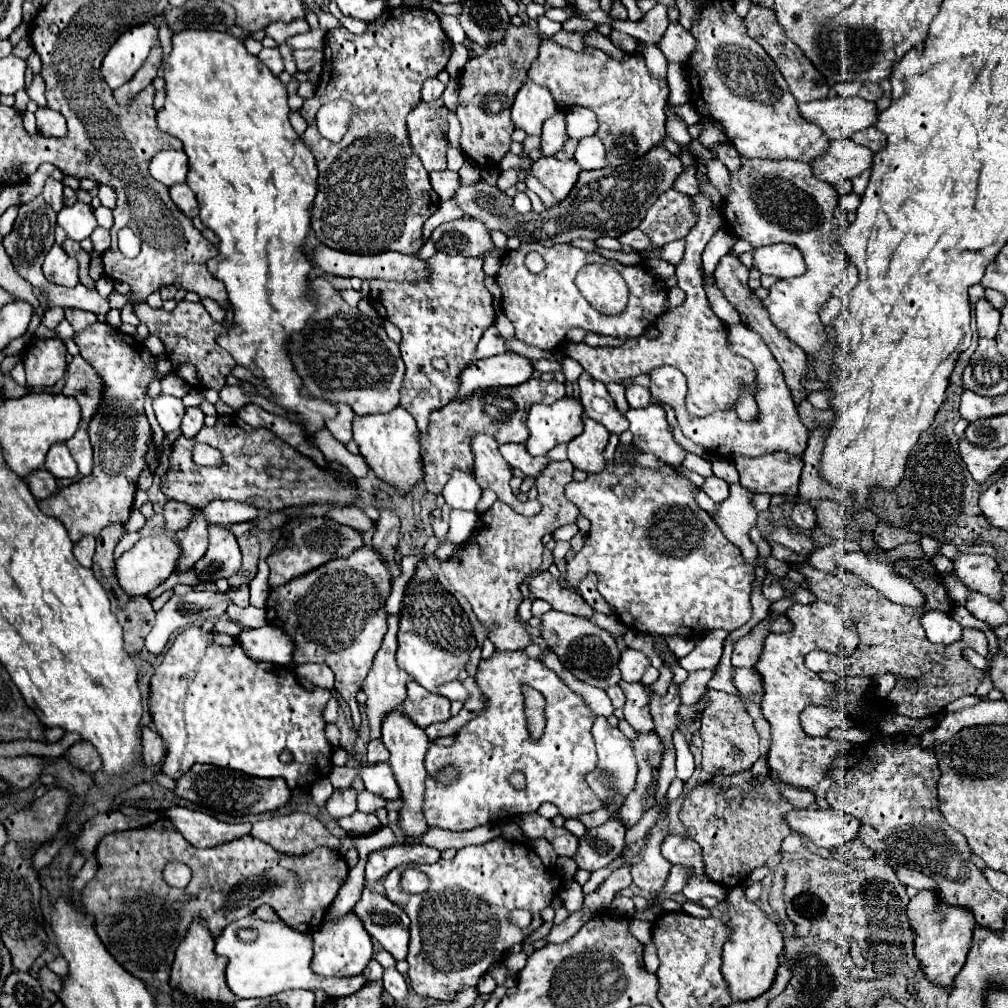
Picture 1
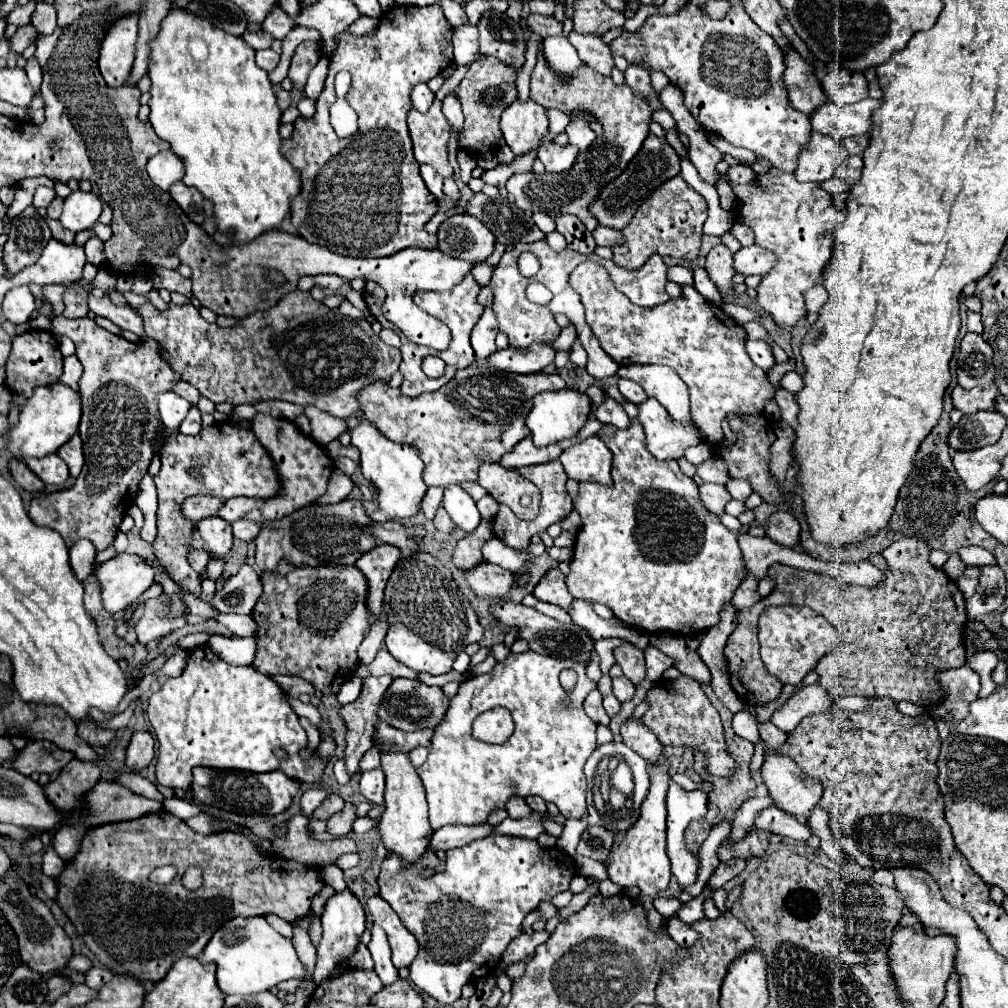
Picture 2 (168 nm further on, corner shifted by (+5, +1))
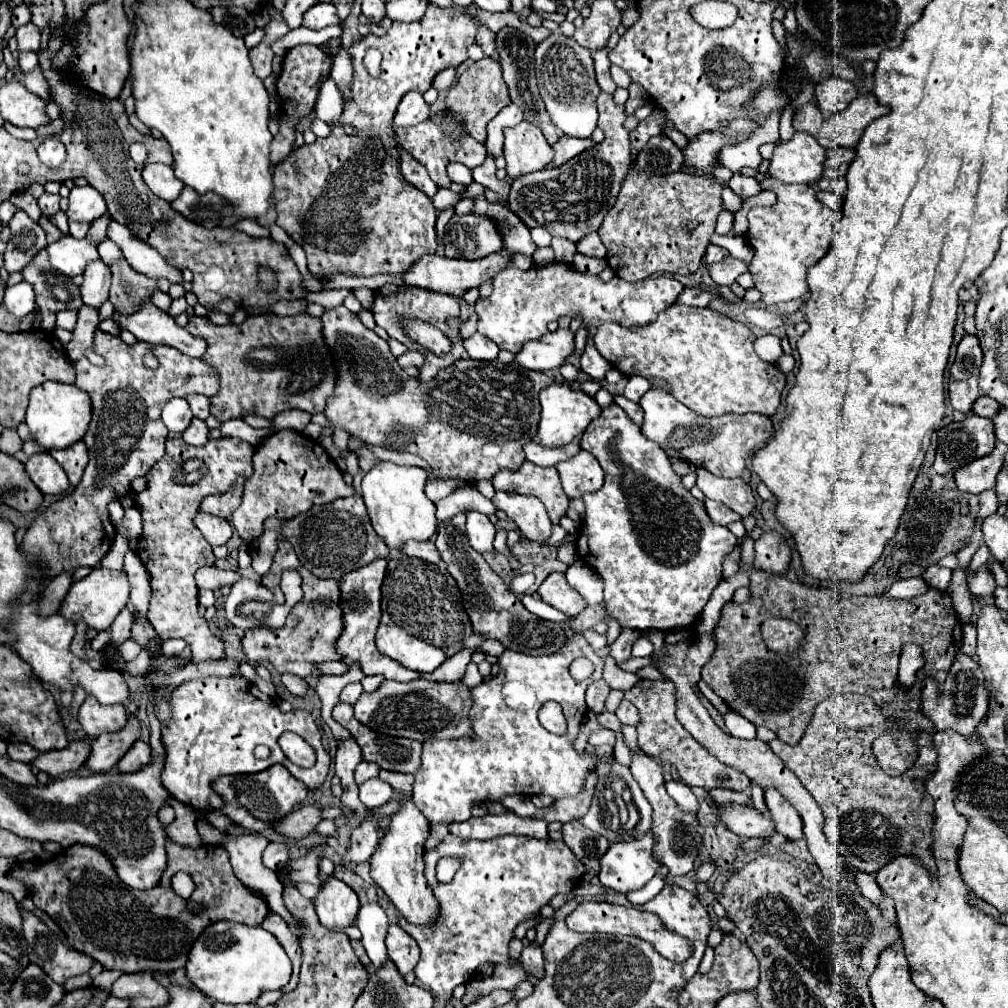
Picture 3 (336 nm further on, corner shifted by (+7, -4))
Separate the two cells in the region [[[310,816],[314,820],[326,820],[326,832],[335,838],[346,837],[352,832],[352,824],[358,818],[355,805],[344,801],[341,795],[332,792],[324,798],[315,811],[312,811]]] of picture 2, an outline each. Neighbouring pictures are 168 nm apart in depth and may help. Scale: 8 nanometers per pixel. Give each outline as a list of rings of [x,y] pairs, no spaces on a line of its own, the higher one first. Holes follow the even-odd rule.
[[[330,792],[329,796],[326,796],[324,800],[321,802],[319,807],[312,811],[311,818],[314,820],[327,820],[337,812],[341,812],[341,809],[344,808],[344,798],[342,796],[337,795],[336,793]]]
[[[346,801],[341,812],[337,812],[326,820],[326,832],[335,838],[346,837],[348,833],[352,832],[352,824],[357,818],[355,805]]]

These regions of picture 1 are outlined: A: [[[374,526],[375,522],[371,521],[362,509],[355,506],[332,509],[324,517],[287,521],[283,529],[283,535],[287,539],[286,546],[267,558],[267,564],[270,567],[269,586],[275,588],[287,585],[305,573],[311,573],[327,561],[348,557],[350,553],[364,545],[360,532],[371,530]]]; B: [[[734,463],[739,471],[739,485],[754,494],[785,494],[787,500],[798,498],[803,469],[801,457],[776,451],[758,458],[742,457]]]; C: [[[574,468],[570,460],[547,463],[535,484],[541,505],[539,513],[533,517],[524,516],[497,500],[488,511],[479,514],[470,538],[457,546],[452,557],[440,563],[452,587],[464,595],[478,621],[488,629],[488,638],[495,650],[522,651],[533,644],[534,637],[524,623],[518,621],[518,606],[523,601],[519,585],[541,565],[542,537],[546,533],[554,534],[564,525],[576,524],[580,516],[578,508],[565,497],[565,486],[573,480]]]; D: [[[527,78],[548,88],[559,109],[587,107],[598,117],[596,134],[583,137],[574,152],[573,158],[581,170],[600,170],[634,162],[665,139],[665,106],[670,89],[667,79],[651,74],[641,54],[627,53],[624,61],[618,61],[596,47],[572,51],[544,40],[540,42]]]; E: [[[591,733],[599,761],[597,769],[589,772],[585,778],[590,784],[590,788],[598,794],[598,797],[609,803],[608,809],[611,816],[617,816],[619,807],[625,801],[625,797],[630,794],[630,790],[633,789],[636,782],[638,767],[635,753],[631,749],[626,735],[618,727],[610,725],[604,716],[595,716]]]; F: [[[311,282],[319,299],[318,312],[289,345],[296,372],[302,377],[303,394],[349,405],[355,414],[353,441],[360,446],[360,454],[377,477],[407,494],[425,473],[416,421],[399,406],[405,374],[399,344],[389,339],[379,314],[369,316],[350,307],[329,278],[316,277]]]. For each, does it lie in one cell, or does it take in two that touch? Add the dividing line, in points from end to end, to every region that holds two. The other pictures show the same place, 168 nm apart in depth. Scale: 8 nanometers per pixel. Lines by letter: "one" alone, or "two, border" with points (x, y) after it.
A: two, border (323, 517), (330, 518), (339, 524), (351, 526), (359, 532)
B: one
C: one
D: two, border (595, 135), (605, 146), (607, 165)
E: one
F: two, border (399, 406), (387, 412), (355, 415)

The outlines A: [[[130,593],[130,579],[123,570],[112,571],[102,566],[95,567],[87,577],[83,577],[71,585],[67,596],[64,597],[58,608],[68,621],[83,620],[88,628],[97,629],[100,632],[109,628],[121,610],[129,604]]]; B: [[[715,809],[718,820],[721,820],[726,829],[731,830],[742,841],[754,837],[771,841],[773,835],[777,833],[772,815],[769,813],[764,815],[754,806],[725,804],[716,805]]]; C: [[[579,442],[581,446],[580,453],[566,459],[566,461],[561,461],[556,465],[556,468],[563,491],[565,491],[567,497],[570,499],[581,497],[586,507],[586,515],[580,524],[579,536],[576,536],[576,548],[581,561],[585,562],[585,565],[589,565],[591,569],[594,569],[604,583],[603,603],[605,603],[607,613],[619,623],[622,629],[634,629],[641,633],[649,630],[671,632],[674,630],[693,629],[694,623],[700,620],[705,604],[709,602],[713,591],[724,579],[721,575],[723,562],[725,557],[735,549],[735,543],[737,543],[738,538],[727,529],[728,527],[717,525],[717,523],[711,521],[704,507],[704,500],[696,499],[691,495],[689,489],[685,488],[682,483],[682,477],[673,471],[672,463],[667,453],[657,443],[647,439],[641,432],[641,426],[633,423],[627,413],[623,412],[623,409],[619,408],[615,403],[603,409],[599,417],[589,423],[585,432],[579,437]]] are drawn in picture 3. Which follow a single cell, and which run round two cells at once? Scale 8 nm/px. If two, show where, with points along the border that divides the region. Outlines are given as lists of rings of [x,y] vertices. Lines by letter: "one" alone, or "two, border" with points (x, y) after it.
A: one
B: one
C: two, border (581, 449), (588, 450), (603, 471), (603, 483), (600, 487), (586, 492), (582, 497)

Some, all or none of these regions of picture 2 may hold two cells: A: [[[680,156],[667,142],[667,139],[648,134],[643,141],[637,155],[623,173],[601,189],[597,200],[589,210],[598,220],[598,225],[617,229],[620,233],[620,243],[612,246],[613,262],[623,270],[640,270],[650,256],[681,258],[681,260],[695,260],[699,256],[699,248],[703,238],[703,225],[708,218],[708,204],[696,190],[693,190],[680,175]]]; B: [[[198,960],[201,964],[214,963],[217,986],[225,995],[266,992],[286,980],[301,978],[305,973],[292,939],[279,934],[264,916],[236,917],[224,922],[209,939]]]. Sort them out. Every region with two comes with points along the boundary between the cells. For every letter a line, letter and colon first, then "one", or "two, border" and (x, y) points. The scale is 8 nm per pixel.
A: two, border (679, 175), (663, 181), (636, 208), (628, 222), (618, 230)
B: one

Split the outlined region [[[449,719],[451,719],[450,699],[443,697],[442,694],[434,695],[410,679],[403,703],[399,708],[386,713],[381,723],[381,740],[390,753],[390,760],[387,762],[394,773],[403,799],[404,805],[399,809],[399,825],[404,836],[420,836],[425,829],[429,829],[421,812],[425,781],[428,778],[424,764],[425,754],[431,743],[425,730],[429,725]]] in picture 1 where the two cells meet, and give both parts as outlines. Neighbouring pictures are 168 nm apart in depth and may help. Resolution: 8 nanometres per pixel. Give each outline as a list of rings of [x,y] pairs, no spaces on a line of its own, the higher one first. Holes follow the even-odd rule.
[[[409,680],[407,696],[399,706],[401,712],[415,721],[421,729],[429,725],[445,722],[451,719],[451,701],[442,694],[432,694],[416,681]]]
[[[399,708],[389,711],[384,716],[381,723],[381,740],[390,753],[390,764],[394,777],[400,787],[403,806],[399,809],[399,825],[403,830],[404,836],[420,836],[425,829],[429,829],[428,824],[421,812],[423,805],[423,793],[425,791],[425,781],[428,778],[428,772],[425,768],[425,754],[430,739],[426,735],[425,729],[421,729],[408,717],[406,712],[401,712]]]

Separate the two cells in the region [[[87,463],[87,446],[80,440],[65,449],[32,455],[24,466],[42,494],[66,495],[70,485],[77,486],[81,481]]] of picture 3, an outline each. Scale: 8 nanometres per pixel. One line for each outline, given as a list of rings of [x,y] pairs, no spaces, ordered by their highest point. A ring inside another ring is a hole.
[[[80,440],[65,449],[53,449],[49,455],[64,469],[70,485],[77,486],[88,463],[88,451],[85,442]]]
[[[37,453],[27,459],[25,472],[42,494],[66,495],[70,481],[61,465],[48,453]]]

